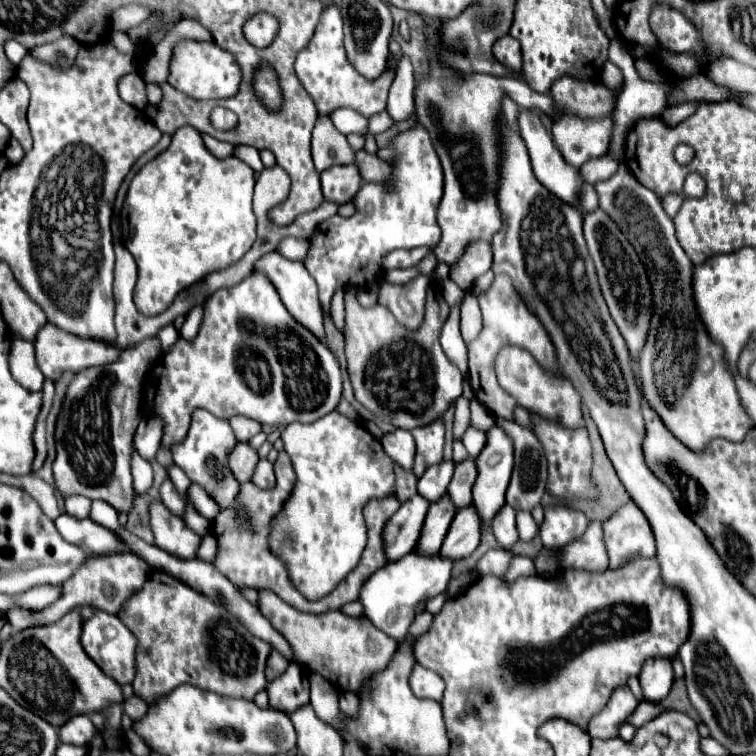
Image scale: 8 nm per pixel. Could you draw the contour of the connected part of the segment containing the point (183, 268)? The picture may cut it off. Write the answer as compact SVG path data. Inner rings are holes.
M191 126L179 128L173 134L171 146L133 176L121 210L121 242L137 262L133 302L141 314L157 316L165 312L181 290L245 256L255 242L255 214L251 208L253 186L253 170L245 162L235 156L217 160L205 148L201 134Z

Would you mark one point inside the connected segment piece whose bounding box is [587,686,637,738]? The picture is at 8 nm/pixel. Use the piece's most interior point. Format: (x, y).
(603, 725)

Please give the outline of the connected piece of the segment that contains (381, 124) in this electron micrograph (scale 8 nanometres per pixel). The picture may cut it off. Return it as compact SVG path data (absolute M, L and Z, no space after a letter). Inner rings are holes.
M381 112L381 114L375 114L369 118L369 128L367 128L367 134L375 136L375 134L381 134L385 130L389 130L393 126L393 120L387 112Z

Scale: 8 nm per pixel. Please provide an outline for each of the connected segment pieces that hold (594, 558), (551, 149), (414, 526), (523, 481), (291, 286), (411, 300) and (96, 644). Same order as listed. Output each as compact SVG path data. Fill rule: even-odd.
M593 520L581 538L561 548L561 566L579 568L587 572L607 570L609 560L603 542L603 522Z
M521 110L519 114L519 128L521 128L521 136L523 136L523 142L529 150L529 156L531 156L531 166L533 166L533 174L535 178L541 180L541 184L555 196L559 196L559 200L563 200L565 204L571 204L575 208L579 208L579 186L583 186L583 178L579 176L579 170L569 166L561 152L555 148L551 136L545 132L541 120L529 112L529 110Z
M415 494L411 500L403 502L401 508L387 520L383 528L383 544L385 544L385 554L391 562L415 550L427 510L429 510L427 500Z
M497 418L497 424L509 432L509 436L513 438L513 444L515 444L515 466L513 466L511 484L507 488L507 504L511 504L511 508L515 508L515 510L531 512L541 502L541 496L543 496L545 484L547 484L547 458L545 458L543 446L539 444L537 436L531 430L523 428L515 422Z
M269 252L265 254L257 264L255 264L255 270L259 272L265 272L275 290L279 292L281 296L281 302L285 304L285 308L289 310L289 314L299 322L303 324L309 332L313 332L319 340L325 338L325 330L323 330L323 312L321 312L321 306L319 306L319 298L317 298L317 284L315 280L311 278L311 274L305 270L305 266L301 262L293 262L293 260L287 260L283 258L281 254L277 252Z
M419 276L405 286L383 284L379 288L377 304L385 306L407 330L417 330L423 322L427 284L429 280L425 276Z
M95 612L85 624L81 632L81 646L85 648L87 656L117 684L131 684L135 678L135 648L137 640L133 632L117 618L107 612Z

